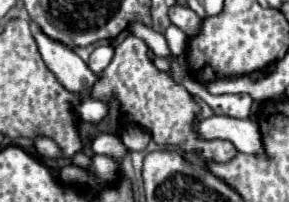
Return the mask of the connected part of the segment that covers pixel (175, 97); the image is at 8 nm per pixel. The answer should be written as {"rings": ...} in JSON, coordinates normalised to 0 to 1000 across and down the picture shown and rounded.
{"rings":[[[443,173],[401,233],[388,312],[346,371],[339,411],[318,441],[318,480],[367,510],[381,510],[381,490],[401,480],[415,500],[415,550],[436,579],[436,599],[478,609],[498,639],[512,639],[533,698],[554,718],[609,718],[630,728],[637,748],[671,748],[671,757],[692,738],[706,787],[734,787],[754,807],[782,807],[824,757],[796,698],[740,688],[706,708],[699,688],[678,688],[671,569],[685,559],[685,520],[630,421],[609,421],[581,361],[547,351],[533,332],[533,312],[512,292],[505,213],[464,173]]]}

